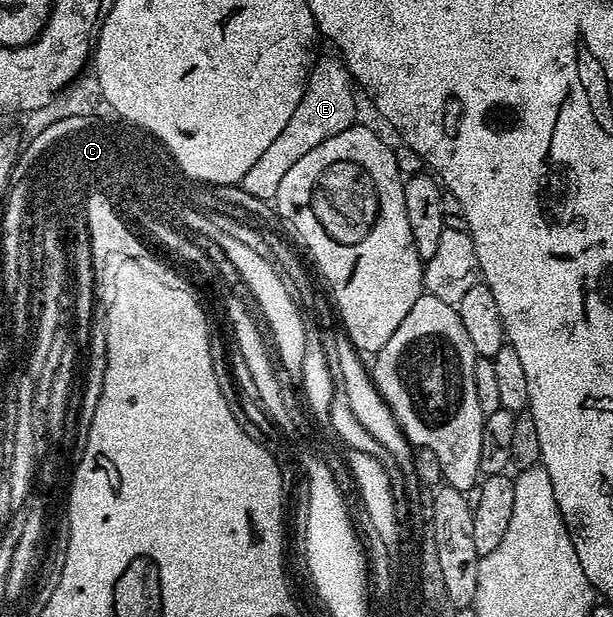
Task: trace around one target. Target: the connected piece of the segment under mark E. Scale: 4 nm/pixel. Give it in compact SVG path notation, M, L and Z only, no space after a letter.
M316 59L311 67L311 73L305 86L305 94L301 94L301 102L297 102L297 110L289 117L289 123L285 130L277 134L277 138L263 151L261 158L249 166L248 172L243 176L241 189L253 198L264 202L274 201L277 194L277 186L281 186L281 178L295 165L298 160L305 158L309 150L314 150L325 142L325 138L333 138L333 134L341 134L341 130L350 128L356 123L355 116L355 92L357 85L351 79L349 70L343 64L342 59L335 60Z

